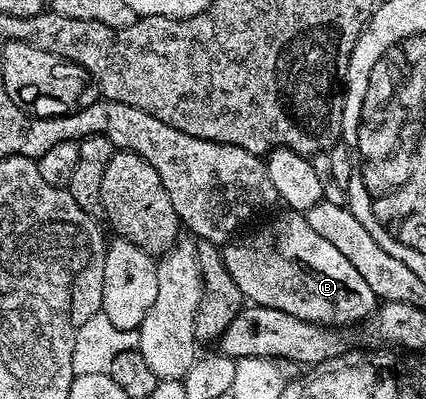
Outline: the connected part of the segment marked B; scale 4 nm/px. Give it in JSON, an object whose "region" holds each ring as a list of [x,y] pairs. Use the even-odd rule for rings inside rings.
{"region":[[[287,211],[285,215],[276,217],[271,224],[264,225],[251,236],[239,235],[231,239],[222,248],[224,266],[228,266],[228,274],[232,274],[232,282],[240,286],[243,297],[250,304],[272,306],[276,310],[284,310],[284,314],[292,314],[313,324],[343,326],[373,316],[380,301],[372,286],[368,286],[368,282],[364,282],[363,276],[357,272],[356,266],[352,266],[352,262],[348,262],[348,258],[344,258],[344,254],[332,246],[332,242],[320,238],[320,234],[308,226],[303,213]]]}

